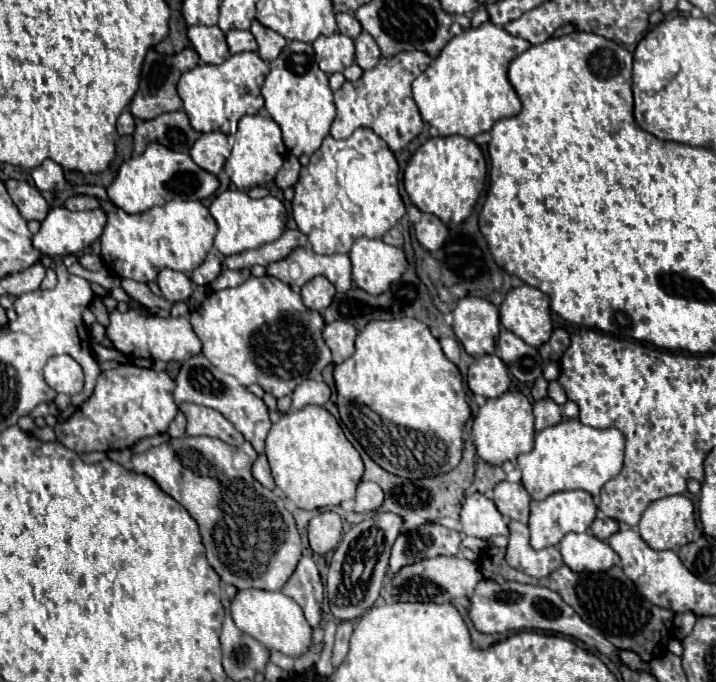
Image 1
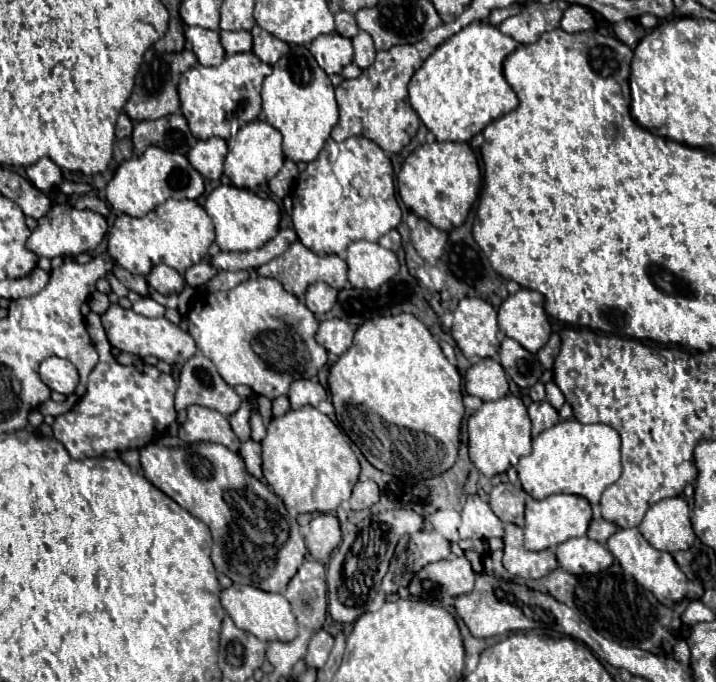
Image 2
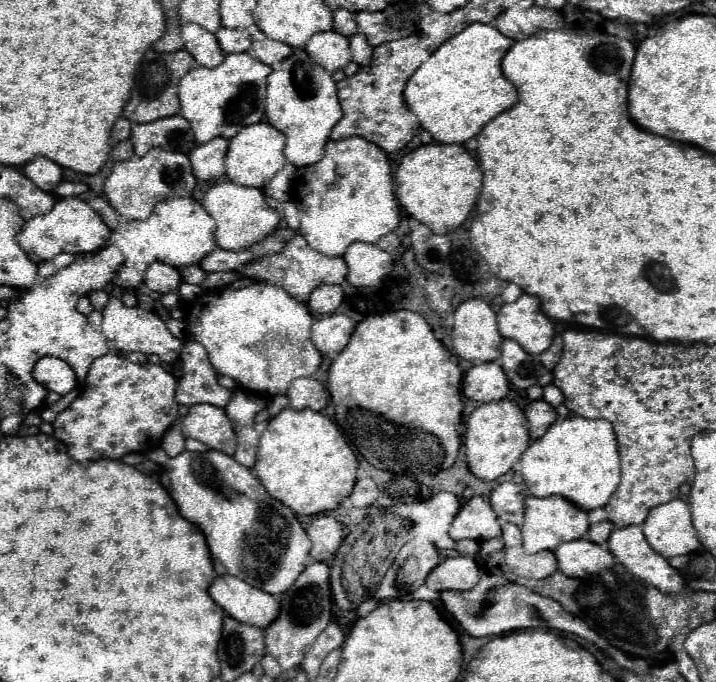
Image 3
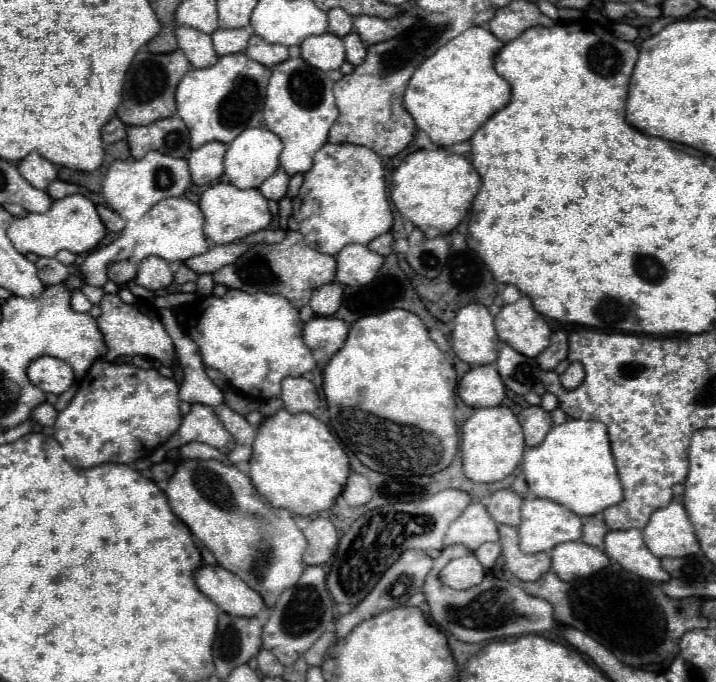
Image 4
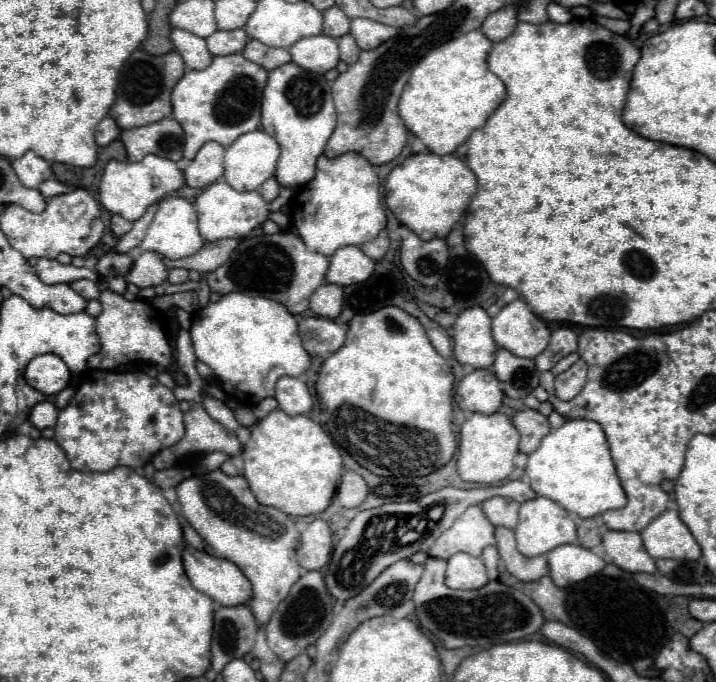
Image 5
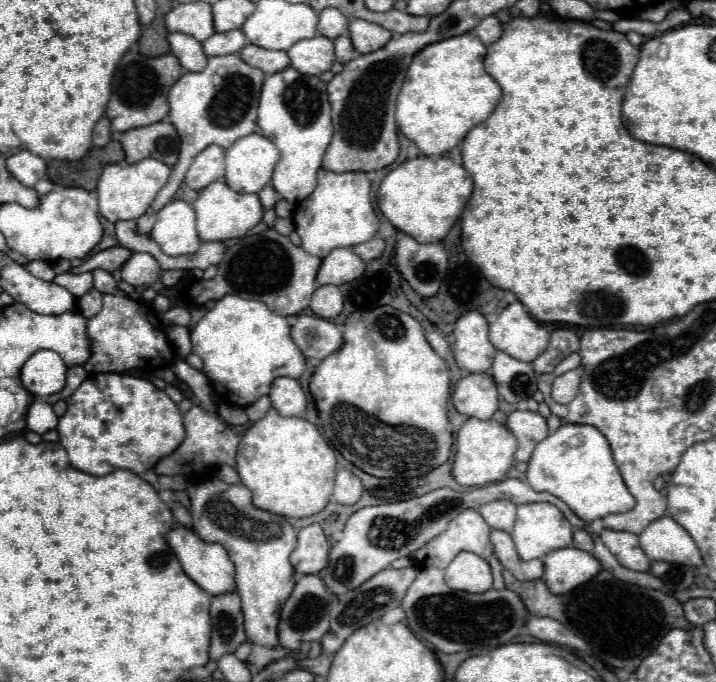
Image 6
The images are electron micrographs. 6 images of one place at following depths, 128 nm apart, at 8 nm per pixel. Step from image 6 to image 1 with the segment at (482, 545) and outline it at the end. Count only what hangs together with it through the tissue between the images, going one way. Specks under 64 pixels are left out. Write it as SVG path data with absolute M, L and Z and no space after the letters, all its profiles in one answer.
M480 492L468 496L462 504L460 512L464 534L476 538L492 538L492 536L508 536L508 526L504 516L498 512L496 504Z

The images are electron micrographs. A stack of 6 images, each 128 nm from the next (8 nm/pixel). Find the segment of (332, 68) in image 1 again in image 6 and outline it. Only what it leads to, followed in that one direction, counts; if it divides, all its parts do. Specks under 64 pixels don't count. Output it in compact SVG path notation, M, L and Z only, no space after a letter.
M314 36L310 40L300 40L288 50L292 68L304 74L320 76L332 68L334 62L334 42L326 36Z

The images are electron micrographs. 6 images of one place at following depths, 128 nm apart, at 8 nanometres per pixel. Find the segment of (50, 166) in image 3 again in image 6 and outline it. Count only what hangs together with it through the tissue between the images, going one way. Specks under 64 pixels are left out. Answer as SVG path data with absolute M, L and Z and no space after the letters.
M28 150L16 152L6 160L6 164L8 172L12 172L12 176L16 176L16 180L20 180L24 186L34 186L46 176L46 162Z

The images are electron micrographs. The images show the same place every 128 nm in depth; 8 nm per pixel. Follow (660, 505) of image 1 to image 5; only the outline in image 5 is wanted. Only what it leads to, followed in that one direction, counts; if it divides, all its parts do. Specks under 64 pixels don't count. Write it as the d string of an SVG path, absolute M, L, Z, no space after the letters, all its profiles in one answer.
M666 510L642 530L642 542L652 558L698 560L700 546L676 510Z

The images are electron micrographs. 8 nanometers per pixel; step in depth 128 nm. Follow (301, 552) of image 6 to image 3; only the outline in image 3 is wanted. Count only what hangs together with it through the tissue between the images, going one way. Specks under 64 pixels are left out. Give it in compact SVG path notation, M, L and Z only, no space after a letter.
M318 514L306 526L306 536L312 542L310 556L314 560L332 560L332 556L336 554L342 538L344 538L344 528L332 516Z

